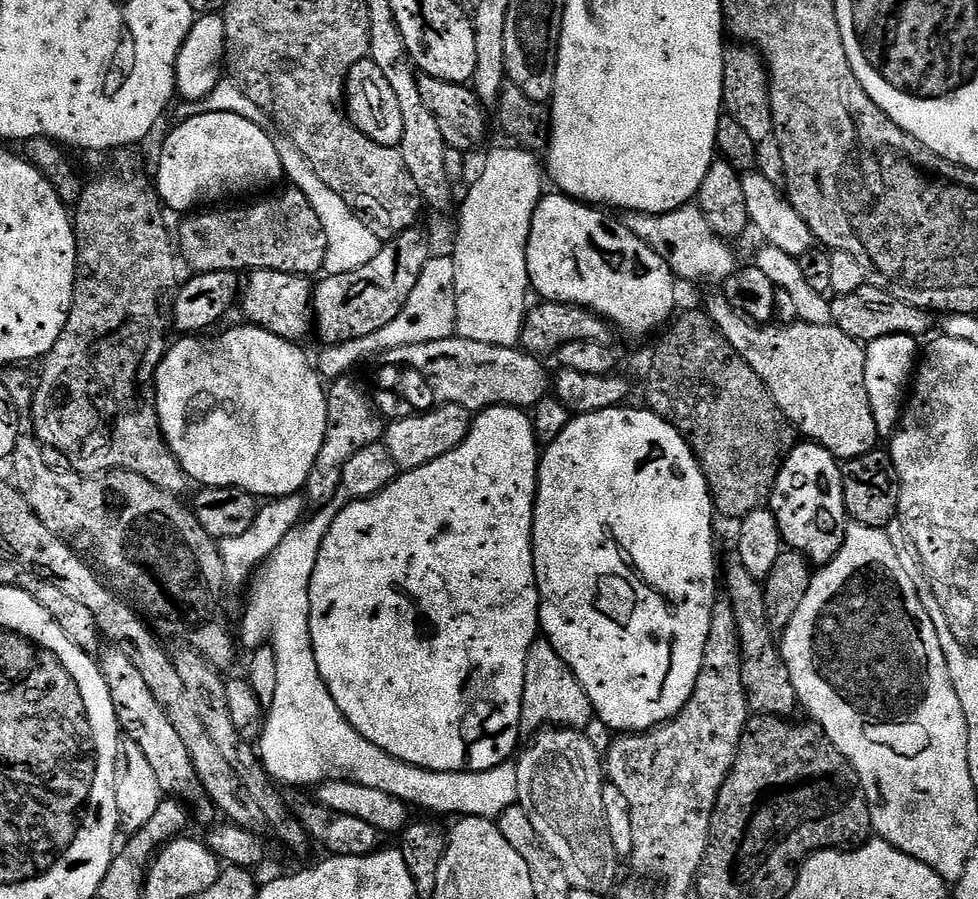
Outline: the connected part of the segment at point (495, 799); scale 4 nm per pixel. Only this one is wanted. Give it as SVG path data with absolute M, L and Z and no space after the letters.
M337 498L330 504L326 504L315 509L316 512L312 517L301 519L300 523L295 528L290 530L290 534L286 534L286 538L282 540L278 546L278 550L274 550L274 554L270 554L268 559L256 570L254 577L251 579L252 593L248 596L248 612L246 614L246 636L250 640L260 640L256 642L264 642L269 636L270 646L275 650L278 660L278 691L274 696L274 702L270 705L267 711L264 722L264 733L260 735L258 741L258 751L260 753L260 761L264 763L264 769L272 775L273 781L277 785L285 786L292 790L308 790L313 786L324 784L328 780L348 780L351 784L361 784L364 787L369 787L373 790L380 790L384 794L393 796L394 798L403 801L406 805L415 808L425 808L425 813L436 814L432 812L445 812L451 818L463 818L465 816L487 816L489 818L499 818L501 814L507 812L510 808L517 807L520 798L520 787L518 786L518 767L515 763L509 762L500 764L494 770L486 770L485 772L435 772L434 770L426 770L414 766L410 762L402 762L402 758L394 758L394 754L386 754L386 750L382 750L382 746L374 746L374 742L370 742L366 738L362 738L362 734L358 734L358 730L354 730L354 726L350 726L350 722L342 714L342 710L338 710L338 706L334 702L334 698L330 694L330 690L326 686L326 682L322 678L322 674L318 670L318 662L314 654L314 646L312 645L312 626L310 618L310 582L314 574L314 566L318 562L318 554L322 542L326 538L326 534L330 530L330 526L335 522L336 515L343 510L345 501Z

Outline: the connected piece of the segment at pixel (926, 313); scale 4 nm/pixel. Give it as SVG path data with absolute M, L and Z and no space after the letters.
M865 282L854 294L836 296L831 301L832 324L842 329L850 338L865 345L878 338L887 336L915 336L923 338L932 328L933 313L926 308L919 308L910 302L902 302L902 298L894 298L885 288L872 282Z

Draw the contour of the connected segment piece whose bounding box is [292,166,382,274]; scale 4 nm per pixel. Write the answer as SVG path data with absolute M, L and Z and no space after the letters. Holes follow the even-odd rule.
M310 166L296 168L292 172L295 187L314 206L314 214L318 214L318 220L322 222L322 230L326 230L328 239L328 263L329 273L352 272L366 266L371 262L382 247L382 240L369 225L365 224L361 217L353 212L352 208L334 190L330 190L319 178L318 174ZM380 239L380 240L379 240Z

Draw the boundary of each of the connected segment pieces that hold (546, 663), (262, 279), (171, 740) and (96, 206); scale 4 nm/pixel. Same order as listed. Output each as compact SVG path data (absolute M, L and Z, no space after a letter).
M537 638L526 658L521 733L536 734L549 726L584 730L587 729L588 723L593 723L593 720L594 713L590 698L573 674L572 668L560 657L558 650L554 650L554 646L547 638Z
M274 270L253 271L248 278L248 289L245 292L243 289L242 292L242 308L244 304L244 312L249 316L247 319L262 330L277 335L278 338L304 342L308 332L310 336L314 328L313 281L306 276L282 274Z
M115 646L105 647L102 657L98 662L100 673L102 678L106 678L106 686L110 690L118 722L122 725L127 739L139 746L142 754L146 754L146 762L150 762L150 767L154 769L161 793L171 794L189 805L196 804L195 819L197 816L202 823L211 825L213 823L211 820L217 819L218 816L216 806L201 787L194 762L190 760L190 753L186 750L182 737L178 734L178 730L174 730L170 718L166 718L166 710L158 706L158 698L154 698L154 693L142 678L138 666L134 666L134 662L130 662L130 658L126 658L126 654L122 654L122 650Z
M116 164L105 176L100 176L96 181L89 183L84 189L80 203L74 208L74 227L76 229L76 258L78 261L78 275L76 278L76 294L72 297L72 311L68 313L68 321L60 340L52 351L48 353L44 364L44 377L38 380L34 388L32 401L32 422L34 435L41 445L50 448L60 448L68 456L69 461L76 462L88 452L87 471L92 474L107 474L113 470L133 472L158 486L167 492L184 494L190 487L188 473L182 470L180 457L172 452L170 441L164 437L164 425L158 418L158 410L153 397L144 391L149 391L154 380L153 364L157 357L163 358L170 351L170 339L168 340L168 328L170 332L170 296L184 287L190 278L190 269L184 257L180 255L174 236L168 233L168 224L164 221L165 209L162 207L160 194L157 192L155 183L140 168L132 164Z

